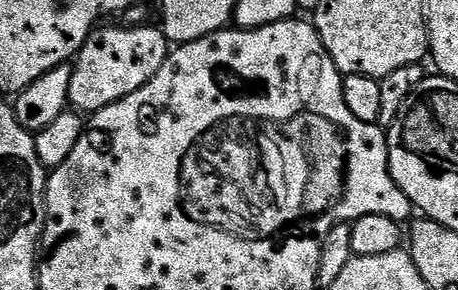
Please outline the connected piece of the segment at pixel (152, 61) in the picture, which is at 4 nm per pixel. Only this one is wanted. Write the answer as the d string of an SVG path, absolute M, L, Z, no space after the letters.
M141 25L138 29L94 28L85 40L84 47L72 62L69 105L85 115L98 113L103 107L139 91L157 72L169 57L171 42L164 28L152 29Z

